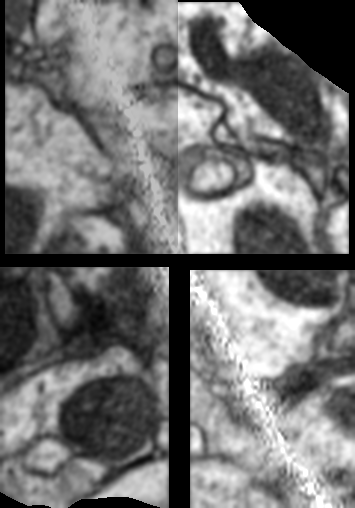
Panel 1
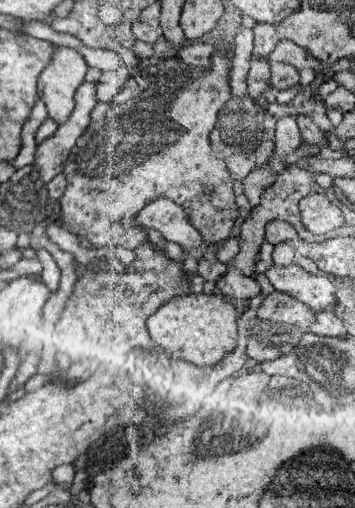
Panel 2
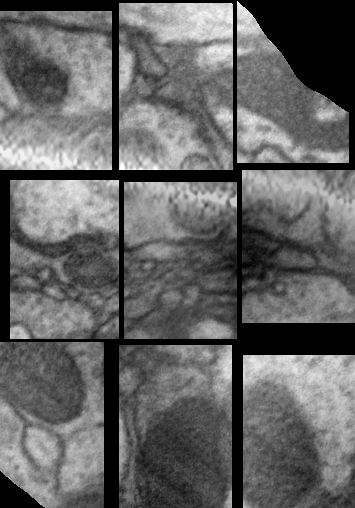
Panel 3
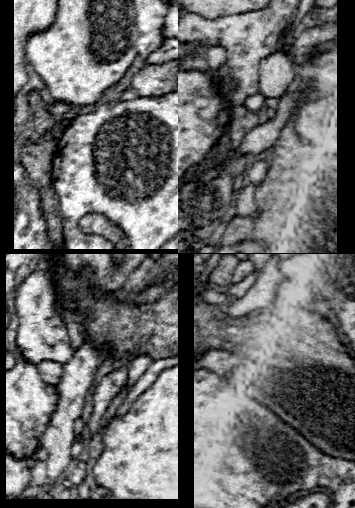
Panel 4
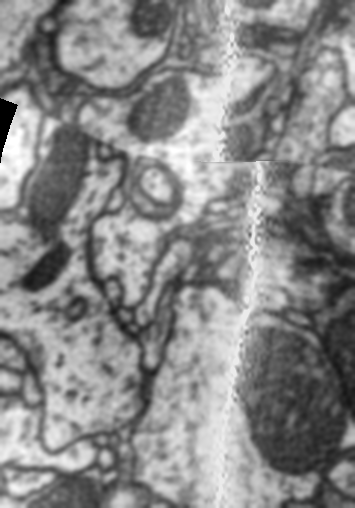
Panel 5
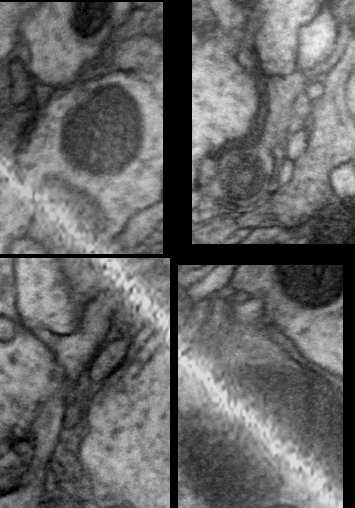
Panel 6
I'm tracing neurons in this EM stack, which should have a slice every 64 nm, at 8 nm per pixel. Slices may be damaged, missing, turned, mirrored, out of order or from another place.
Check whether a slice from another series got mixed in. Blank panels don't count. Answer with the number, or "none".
2

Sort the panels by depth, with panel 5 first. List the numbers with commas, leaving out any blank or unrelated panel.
5, 1, 3, 6, 4

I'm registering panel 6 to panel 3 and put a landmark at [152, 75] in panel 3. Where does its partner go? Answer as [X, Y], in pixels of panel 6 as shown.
[27, 95]

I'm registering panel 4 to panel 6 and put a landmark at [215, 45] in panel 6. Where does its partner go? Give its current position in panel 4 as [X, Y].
[178, 84]

